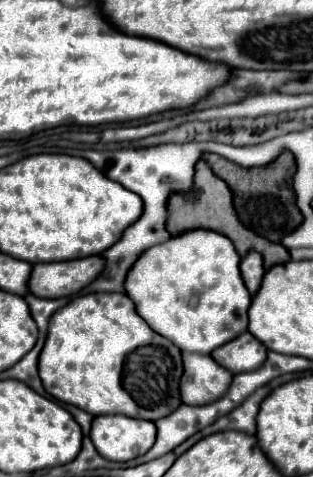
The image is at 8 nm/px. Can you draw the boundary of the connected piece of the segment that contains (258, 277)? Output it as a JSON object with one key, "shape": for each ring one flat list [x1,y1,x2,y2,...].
{"shape":[[251,251,247,257,241,259,241,275,243,275,243,281,249,289,249,293,255,297,259,287,261,287,261,281,265,277,265,269,263,269,263,257,255,251]]}

